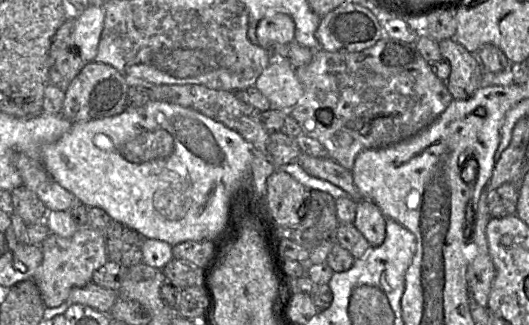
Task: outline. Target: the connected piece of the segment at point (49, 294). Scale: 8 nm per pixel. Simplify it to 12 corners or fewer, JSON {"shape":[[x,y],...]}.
{"shape":[[103,231],[50,233],[32,280],[47,308],[92,282],[107,261]]}

